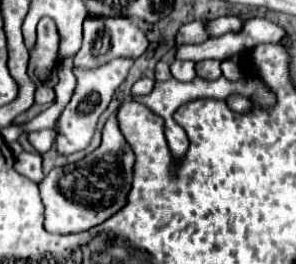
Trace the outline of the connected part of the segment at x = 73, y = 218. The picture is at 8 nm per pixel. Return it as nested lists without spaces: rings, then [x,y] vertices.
[[[116,112],[104,124],[102,144],[82,158],[76,164],[68,164],[62,168],[54,168],[42,182],[40,182],[40,196],[44,202],[44,226],[52,234],[78,234],[90,230],[118,210],[124,208],[126,196],[132,186],[132,170],[134,170],[136,156],[126,142],[124,134],[120,132]]]

